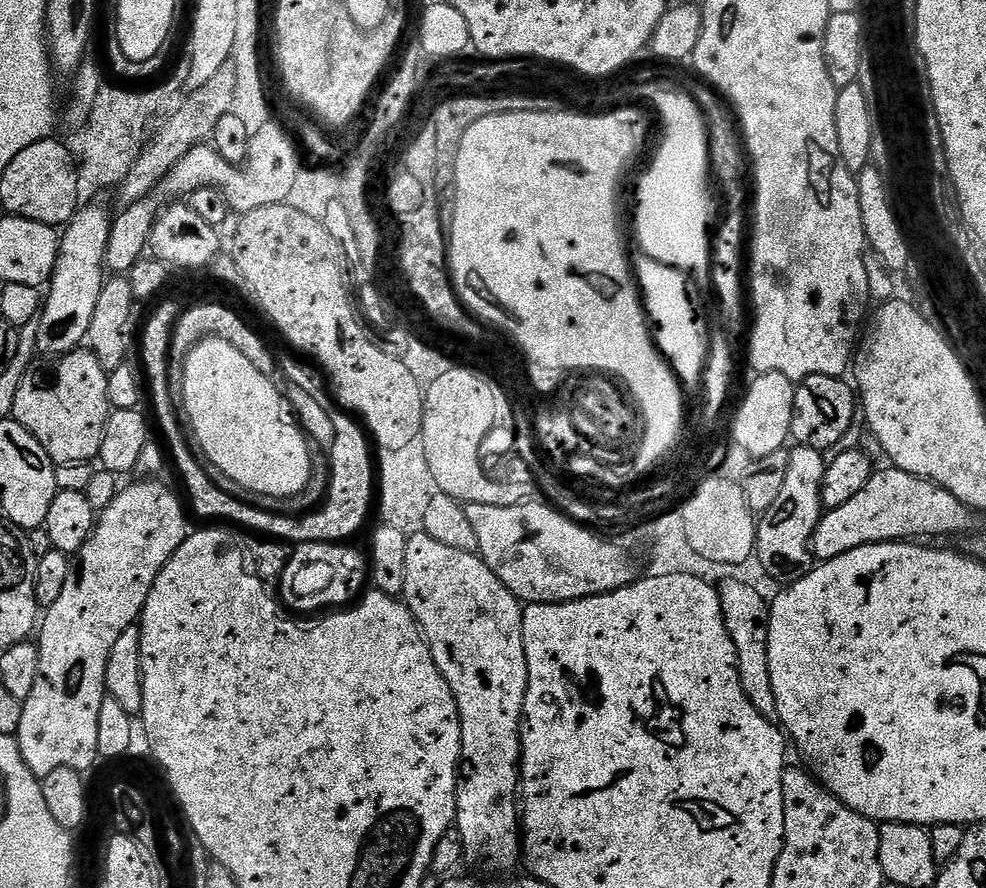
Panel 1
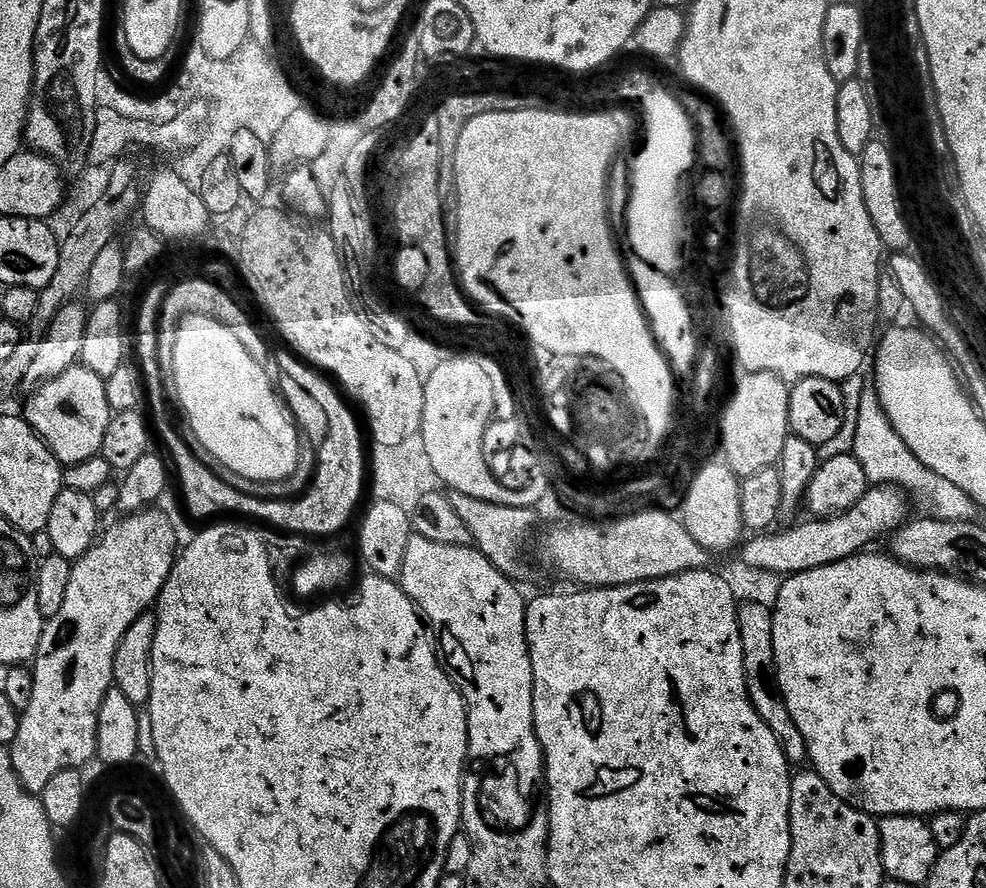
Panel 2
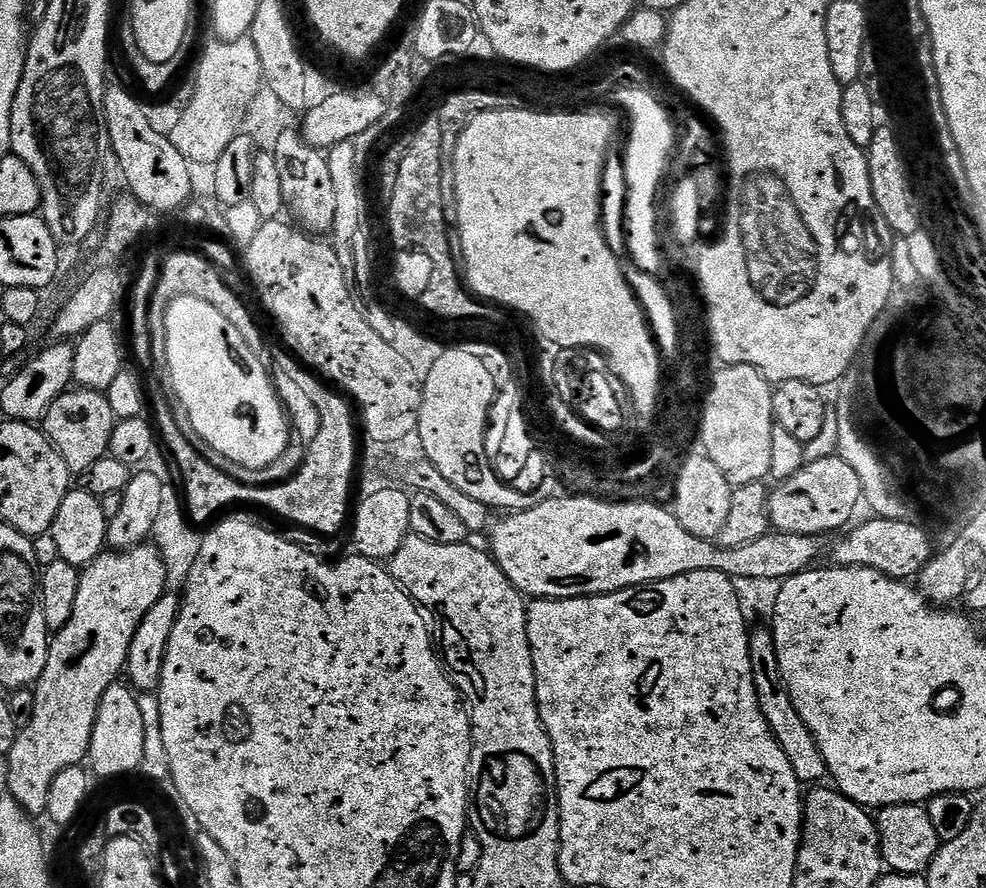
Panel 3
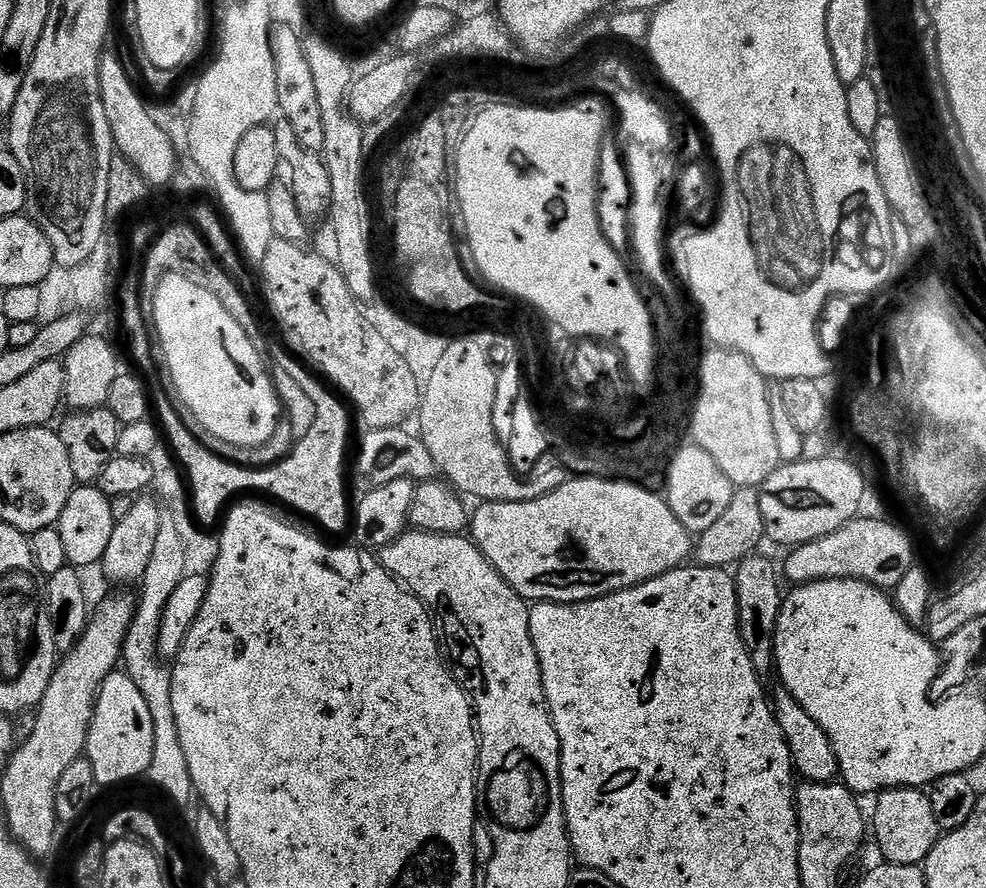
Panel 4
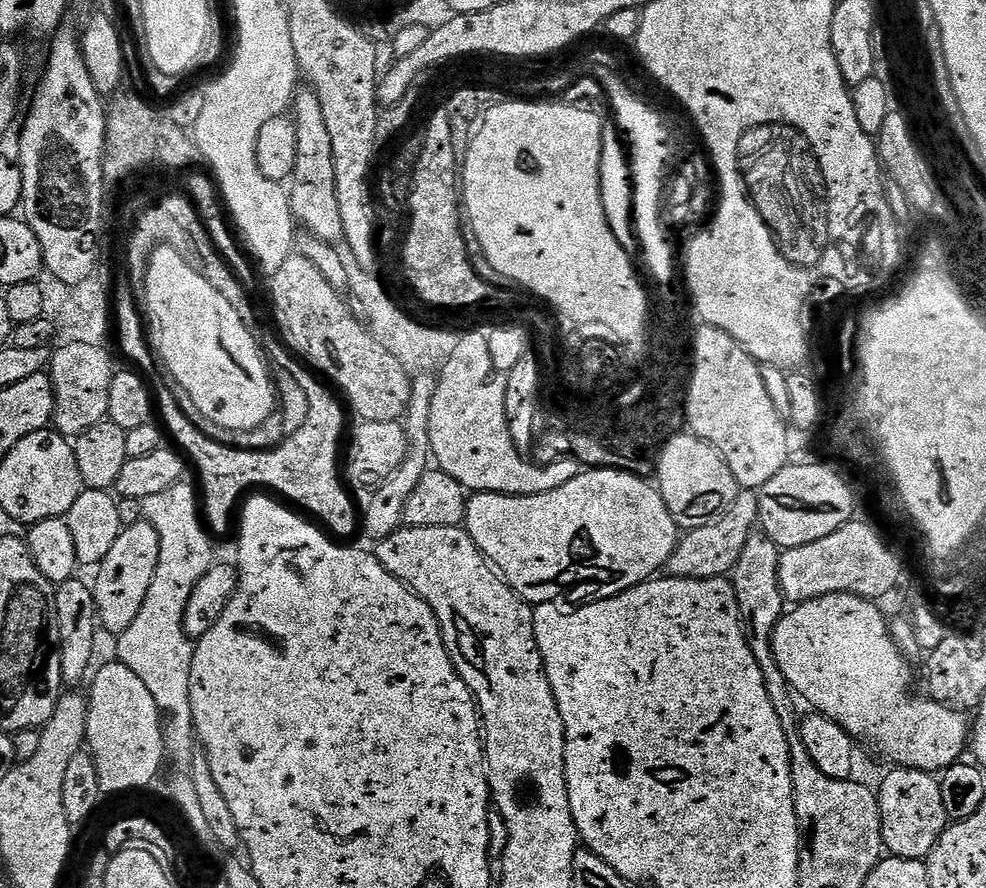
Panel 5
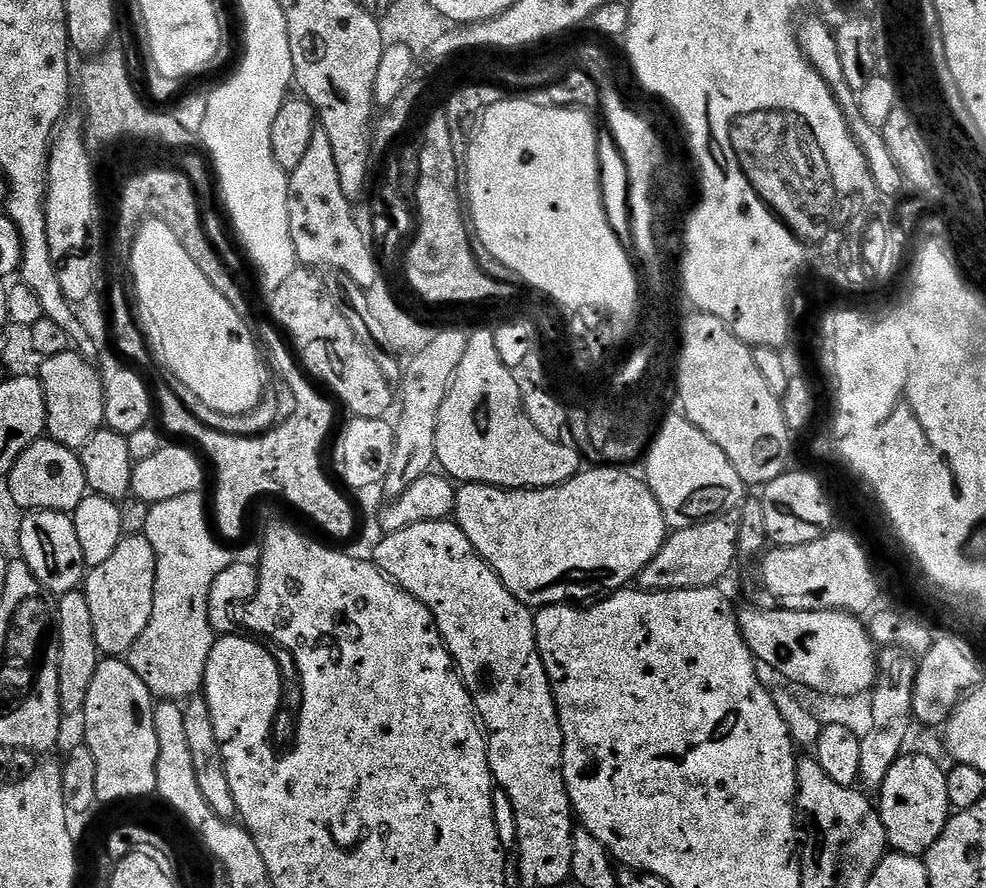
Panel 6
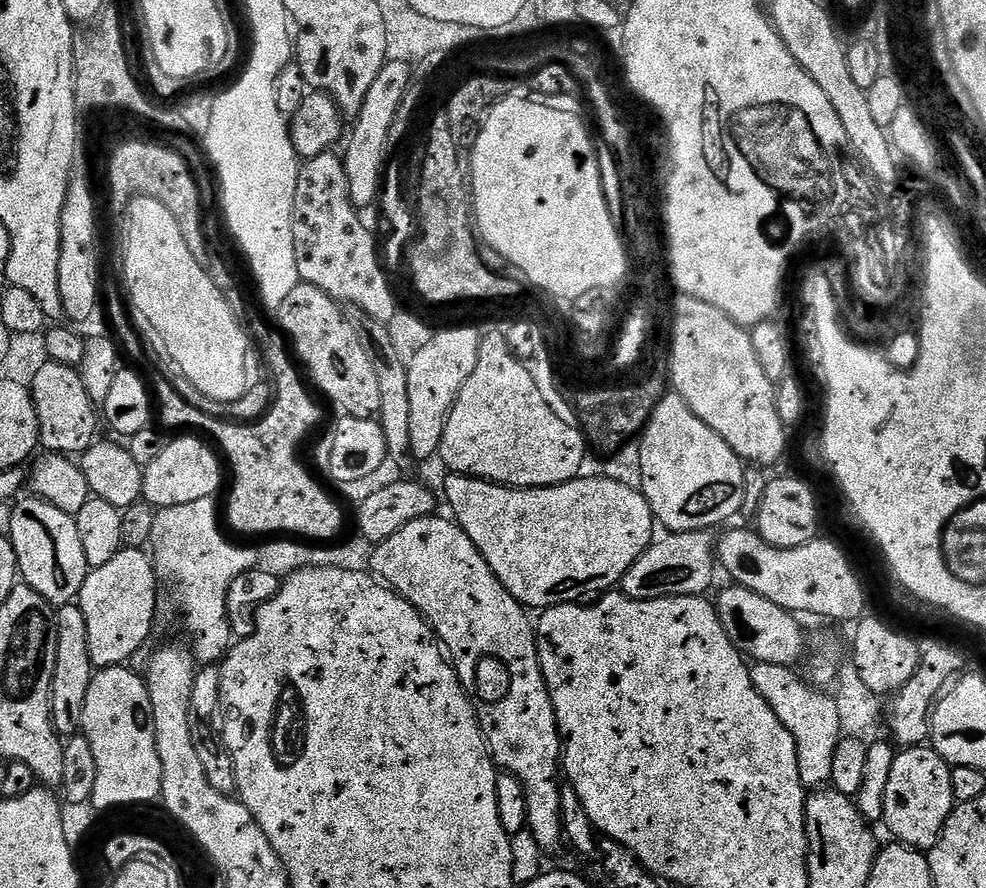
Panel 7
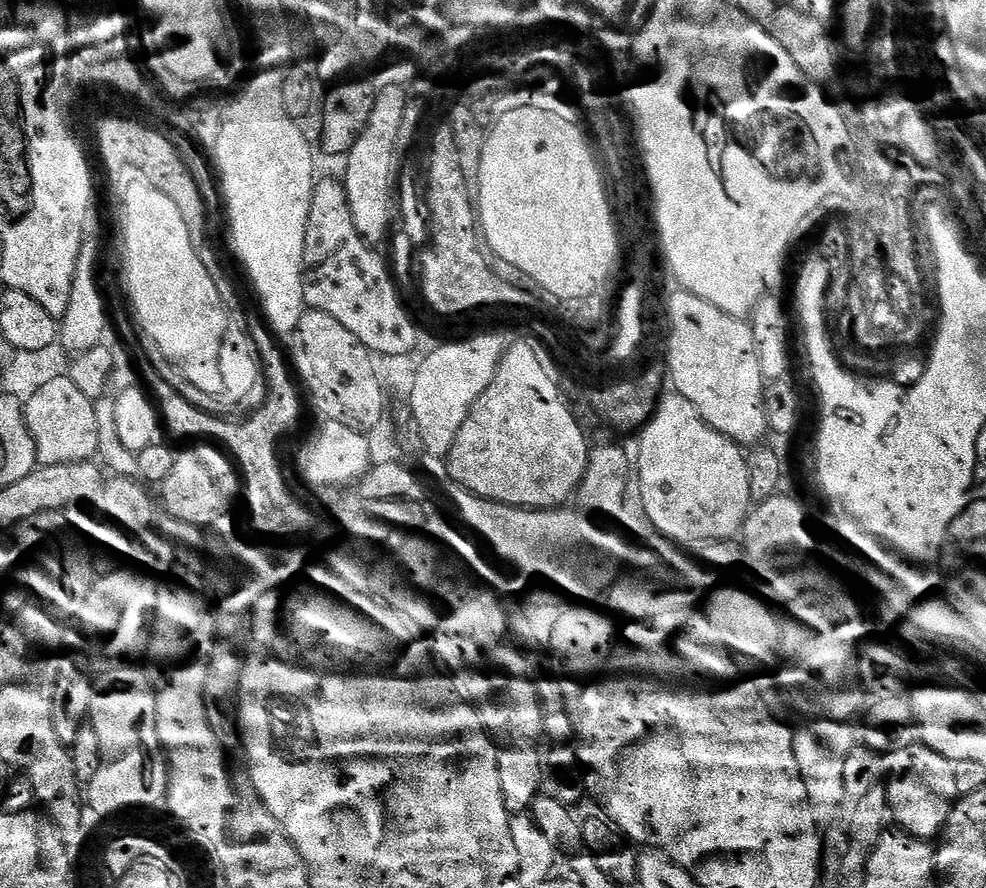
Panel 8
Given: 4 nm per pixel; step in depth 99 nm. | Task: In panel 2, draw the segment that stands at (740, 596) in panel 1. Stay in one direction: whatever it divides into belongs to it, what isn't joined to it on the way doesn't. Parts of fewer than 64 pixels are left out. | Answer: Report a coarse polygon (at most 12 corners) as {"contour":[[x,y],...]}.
{"contour":[[739,605],[746,690],[789,765],[809,763],[776,685],[772,608]]}

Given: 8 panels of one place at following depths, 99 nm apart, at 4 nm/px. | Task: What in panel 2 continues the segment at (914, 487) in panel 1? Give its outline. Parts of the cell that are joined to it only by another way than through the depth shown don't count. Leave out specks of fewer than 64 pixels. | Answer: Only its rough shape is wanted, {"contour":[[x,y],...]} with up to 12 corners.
{"contour":[[903,488],[745,539],[738,559],[787,578],[867,549],[908,523]]}

